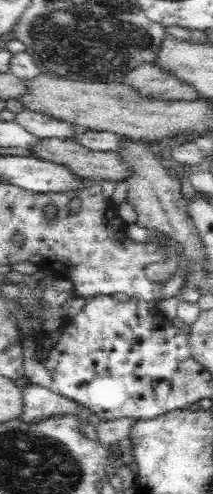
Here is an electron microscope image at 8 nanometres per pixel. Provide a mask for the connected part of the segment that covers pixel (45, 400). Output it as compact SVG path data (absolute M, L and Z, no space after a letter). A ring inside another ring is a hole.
M26 385L22 388L21 399L24 403L24 412L18 416L22 422L37 423L42 419L52 415L61 415L62 413L74 414L80 419L80 431L88 437L95 440L95 420L91 412L78 406L71 400L66 400L62 395L54 392L52 389L42 388L40 385ZM82 418L90 422L84 422Z

